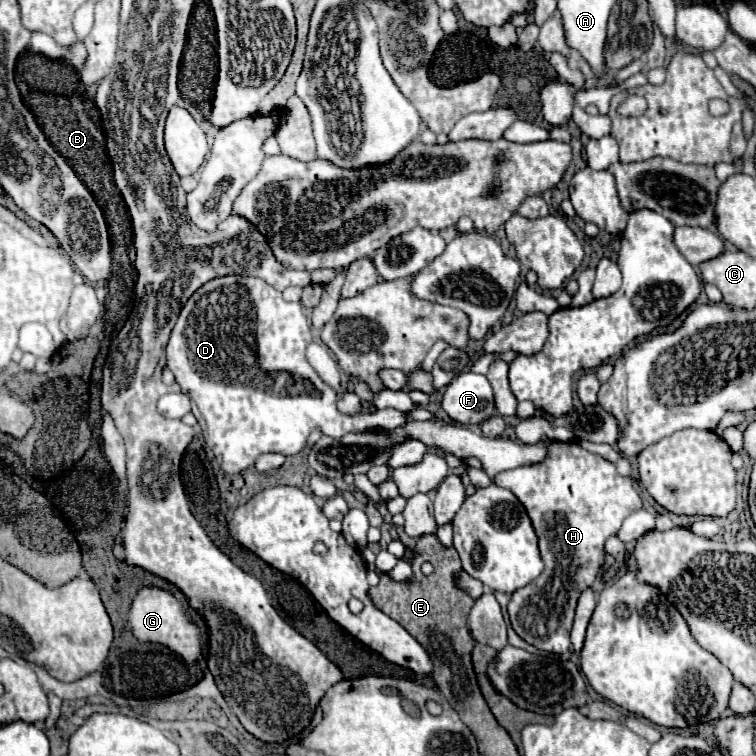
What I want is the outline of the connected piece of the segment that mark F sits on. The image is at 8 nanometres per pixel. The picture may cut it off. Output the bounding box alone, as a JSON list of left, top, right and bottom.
[440,372,494,424]

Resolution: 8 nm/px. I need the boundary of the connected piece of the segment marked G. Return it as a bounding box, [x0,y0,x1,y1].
[128,586,202,664]

